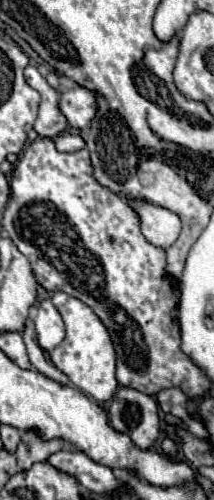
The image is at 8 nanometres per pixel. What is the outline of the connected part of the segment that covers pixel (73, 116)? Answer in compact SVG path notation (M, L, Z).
M74 88L74 90L62 92L60 108L62 108L62 114L68 118L70 126L84 128L92 122L92 118L98 112L96 96L98 94L88 88Z

